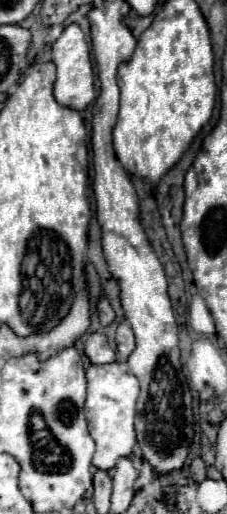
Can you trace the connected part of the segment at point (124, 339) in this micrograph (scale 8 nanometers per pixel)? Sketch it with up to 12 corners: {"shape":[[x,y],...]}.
{"shape":[[127,321],[117,327],[117,351],[127,359],[135,349],[135,335]]}

